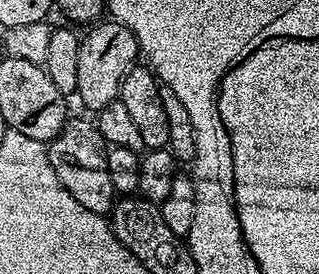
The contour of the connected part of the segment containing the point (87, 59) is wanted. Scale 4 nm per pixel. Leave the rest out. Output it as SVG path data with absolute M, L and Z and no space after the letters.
M107 20L93 24L89 28L93 29L80 37L75 96L80 97L81 103L86 108L92 109L91 111L99 111L119 98L122 79L134 68L141 56L140 44L136 41L136 36L121 21Z

